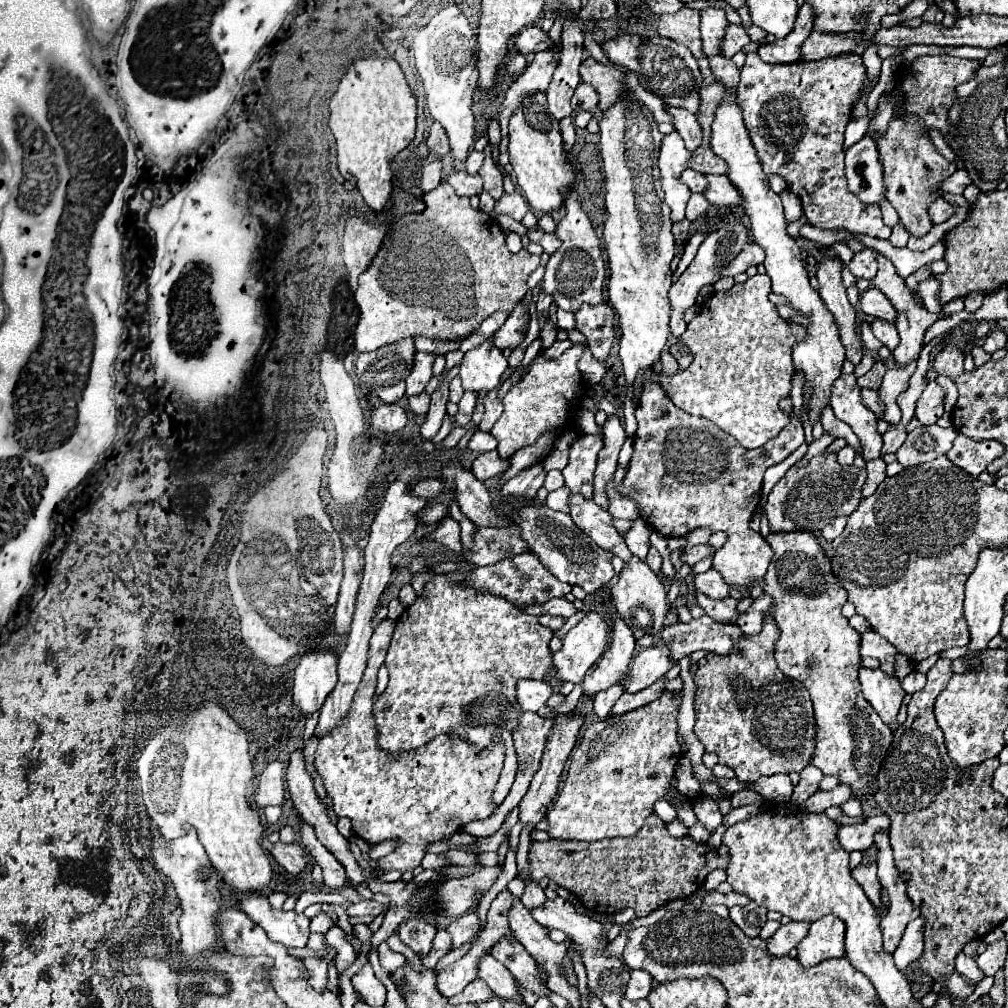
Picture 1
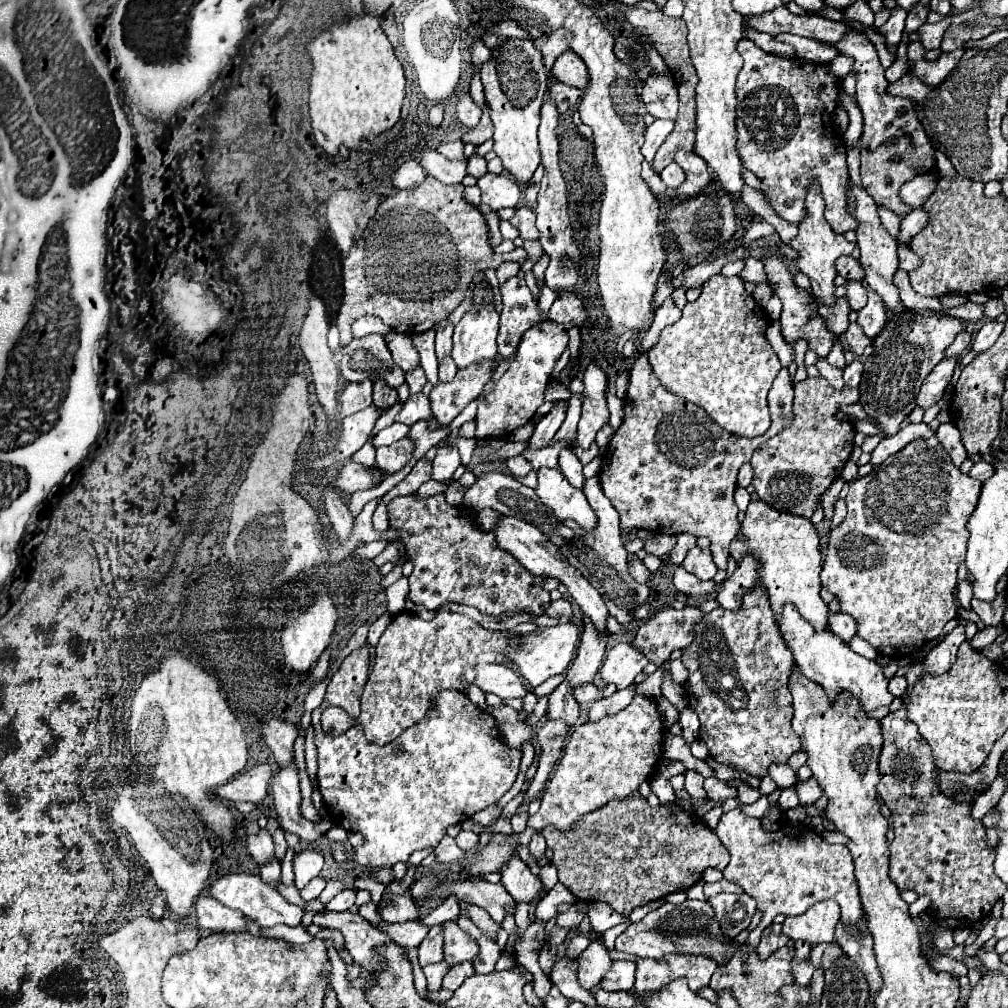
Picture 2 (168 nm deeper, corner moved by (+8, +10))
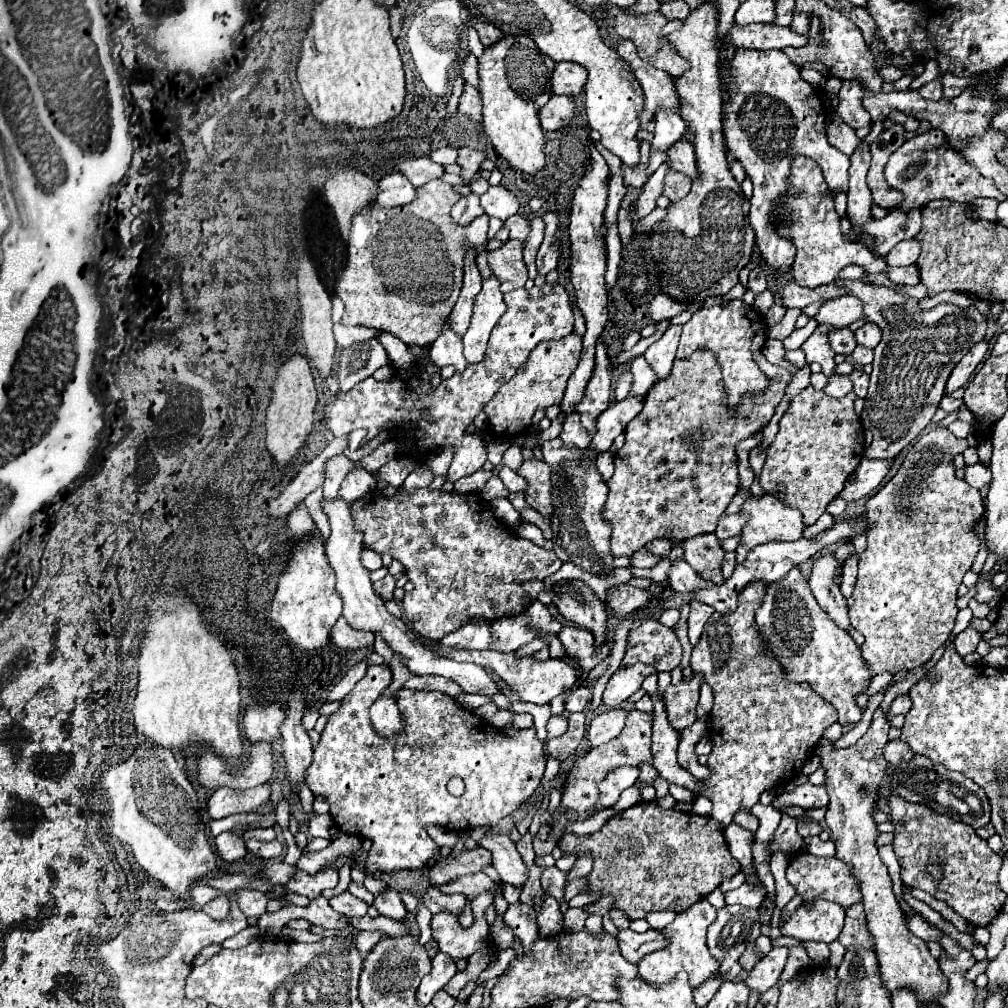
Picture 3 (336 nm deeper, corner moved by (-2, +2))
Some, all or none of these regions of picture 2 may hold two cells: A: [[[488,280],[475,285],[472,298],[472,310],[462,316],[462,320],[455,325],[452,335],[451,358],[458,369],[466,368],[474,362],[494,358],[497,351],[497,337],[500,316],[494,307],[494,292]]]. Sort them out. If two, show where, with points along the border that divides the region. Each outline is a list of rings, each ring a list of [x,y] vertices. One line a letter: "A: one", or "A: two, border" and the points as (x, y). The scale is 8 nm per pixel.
A: one

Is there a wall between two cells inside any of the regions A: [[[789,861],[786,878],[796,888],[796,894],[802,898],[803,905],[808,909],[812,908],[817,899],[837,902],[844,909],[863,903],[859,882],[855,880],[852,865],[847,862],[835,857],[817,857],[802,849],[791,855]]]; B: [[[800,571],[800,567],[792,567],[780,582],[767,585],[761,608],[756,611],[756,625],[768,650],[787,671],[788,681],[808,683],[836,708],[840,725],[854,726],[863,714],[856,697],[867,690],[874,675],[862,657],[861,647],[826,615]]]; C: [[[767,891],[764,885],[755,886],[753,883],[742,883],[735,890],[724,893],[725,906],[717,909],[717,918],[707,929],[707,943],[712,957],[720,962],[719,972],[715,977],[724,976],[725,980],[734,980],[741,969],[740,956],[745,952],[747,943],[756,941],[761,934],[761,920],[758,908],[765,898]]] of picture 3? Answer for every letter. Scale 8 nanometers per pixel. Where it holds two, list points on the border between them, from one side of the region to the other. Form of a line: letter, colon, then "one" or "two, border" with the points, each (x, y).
A: one
B: one
C: two, border (725, 905), (738, 904), (757, 909)

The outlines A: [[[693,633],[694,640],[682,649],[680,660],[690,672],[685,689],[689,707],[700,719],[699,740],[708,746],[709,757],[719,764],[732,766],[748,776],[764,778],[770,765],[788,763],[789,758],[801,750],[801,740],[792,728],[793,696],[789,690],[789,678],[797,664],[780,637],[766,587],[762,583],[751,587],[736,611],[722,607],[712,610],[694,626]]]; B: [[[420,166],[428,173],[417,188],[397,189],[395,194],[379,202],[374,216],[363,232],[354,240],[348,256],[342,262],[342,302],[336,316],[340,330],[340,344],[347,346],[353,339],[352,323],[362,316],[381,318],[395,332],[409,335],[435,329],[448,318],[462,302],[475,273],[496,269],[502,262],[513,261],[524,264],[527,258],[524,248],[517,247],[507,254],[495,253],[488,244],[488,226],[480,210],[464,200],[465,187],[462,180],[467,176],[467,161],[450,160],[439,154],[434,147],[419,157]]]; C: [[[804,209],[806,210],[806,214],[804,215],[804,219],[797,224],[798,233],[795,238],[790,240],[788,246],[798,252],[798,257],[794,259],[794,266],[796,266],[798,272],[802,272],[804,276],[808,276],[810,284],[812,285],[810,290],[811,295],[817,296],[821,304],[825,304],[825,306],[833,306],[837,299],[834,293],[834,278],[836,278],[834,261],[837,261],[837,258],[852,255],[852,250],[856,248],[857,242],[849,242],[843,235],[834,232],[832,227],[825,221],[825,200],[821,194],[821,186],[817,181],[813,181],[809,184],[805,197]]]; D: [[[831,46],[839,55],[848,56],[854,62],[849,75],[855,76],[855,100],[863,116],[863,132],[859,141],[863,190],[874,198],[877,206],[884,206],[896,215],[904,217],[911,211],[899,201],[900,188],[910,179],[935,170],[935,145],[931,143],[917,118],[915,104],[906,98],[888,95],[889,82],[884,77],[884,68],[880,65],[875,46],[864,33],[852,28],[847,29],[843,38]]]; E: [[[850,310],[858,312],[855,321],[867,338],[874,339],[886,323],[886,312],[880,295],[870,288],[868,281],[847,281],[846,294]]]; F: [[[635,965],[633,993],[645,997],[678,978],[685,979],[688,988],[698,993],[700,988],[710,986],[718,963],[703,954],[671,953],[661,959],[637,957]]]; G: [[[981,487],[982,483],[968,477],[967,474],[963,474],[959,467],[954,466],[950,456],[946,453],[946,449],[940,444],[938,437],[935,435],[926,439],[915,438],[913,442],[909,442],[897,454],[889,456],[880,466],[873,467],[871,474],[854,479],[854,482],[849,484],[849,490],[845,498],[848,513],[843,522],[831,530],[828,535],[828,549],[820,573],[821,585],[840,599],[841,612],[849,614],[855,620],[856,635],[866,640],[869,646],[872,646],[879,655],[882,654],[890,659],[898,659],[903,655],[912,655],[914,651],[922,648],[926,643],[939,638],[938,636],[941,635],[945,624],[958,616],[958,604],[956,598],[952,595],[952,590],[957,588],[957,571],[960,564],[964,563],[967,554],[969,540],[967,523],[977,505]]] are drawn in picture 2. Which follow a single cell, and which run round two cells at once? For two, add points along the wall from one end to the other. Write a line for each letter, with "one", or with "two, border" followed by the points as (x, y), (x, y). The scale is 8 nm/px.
A: one
B: two, border (428, 175), (446, 184), (460, 183)
C: one
D: one
E: two, border (861, 281), (861, 285), (866, 290), (866, 302), (858, 312)
F: one
G: one

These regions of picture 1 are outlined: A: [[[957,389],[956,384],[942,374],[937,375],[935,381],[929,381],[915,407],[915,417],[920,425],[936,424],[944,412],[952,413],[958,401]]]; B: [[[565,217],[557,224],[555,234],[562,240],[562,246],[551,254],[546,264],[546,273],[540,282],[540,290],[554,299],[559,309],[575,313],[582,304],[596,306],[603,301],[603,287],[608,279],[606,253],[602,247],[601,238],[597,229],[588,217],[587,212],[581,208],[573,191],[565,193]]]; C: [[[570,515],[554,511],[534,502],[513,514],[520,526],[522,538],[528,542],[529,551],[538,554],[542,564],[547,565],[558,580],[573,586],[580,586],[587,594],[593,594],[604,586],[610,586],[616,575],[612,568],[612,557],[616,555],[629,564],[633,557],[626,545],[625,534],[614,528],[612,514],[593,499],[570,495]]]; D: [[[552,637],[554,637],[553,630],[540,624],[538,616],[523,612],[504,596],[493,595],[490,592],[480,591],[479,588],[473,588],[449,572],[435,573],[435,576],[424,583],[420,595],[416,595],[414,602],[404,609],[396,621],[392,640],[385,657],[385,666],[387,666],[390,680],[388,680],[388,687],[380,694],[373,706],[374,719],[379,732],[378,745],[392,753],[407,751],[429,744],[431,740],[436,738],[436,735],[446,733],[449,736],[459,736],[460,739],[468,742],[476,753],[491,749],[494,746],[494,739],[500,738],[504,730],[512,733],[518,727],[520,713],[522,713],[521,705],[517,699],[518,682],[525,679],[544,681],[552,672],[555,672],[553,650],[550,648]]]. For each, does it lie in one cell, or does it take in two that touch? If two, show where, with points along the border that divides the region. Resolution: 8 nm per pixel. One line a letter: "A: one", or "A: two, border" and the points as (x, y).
A: two, border (935, 380), (944, 392), (943, 409), (945, 411)
B: one
C: two, border (570, 515), (571, 519), (591, 539), (601, 547), (608, 548), (614, 554)
D: one

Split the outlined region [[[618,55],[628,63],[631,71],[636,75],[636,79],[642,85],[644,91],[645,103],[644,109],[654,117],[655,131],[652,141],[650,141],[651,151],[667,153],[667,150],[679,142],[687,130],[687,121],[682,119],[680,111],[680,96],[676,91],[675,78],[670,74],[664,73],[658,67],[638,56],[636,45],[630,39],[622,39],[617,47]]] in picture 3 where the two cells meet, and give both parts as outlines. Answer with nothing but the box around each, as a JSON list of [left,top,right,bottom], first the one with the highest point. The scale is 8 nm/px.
[[617,39,680,115],[650,111,687,153]]

